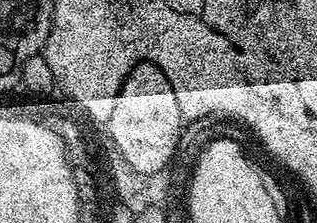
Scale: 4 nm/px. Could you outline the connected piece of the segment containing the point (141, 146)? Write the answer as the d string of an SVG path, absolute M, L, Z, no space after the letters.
M146 62L134 66L115 98L112 122L114 128L111 136L115 140L115 147L135 170L148 171L152 176L156 176L170 167L176 157L183 121L179 110L179 98L175 98L175 90L159 65Z

